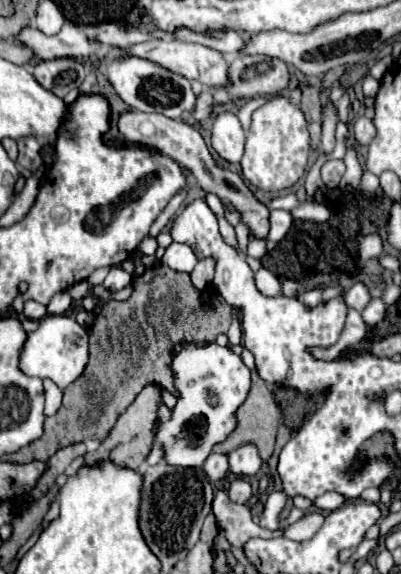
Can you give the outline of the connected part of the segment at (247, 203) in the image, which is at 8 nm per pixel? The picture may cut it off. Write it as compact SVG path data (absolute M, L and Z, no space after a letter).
M124 111L120 113L120 119L118 119L118 131L132 143L138 143L138 145L144 145L144 147L150 147L150 149L158 149L160 153L168 155L170 159L178 161L184 169L188 169L194 179L198 181L198 185L204 189L204 191L210 191L210 193L216 193L222 203L230 203L232 207L236 207L242 215L242 221L248 223L250 231L256 235L256 237L266 237L268 235L268 209L264 203L260 203L252 191L244 185L244 181L228 171L228 169L218 169L216 167L216 161L212 159L202 135L198 133L198 129L194 129L192 125L184 123L184 121L178 121L178 119L170 119L170 117L164 117L160 113L142 113L142 111Z

